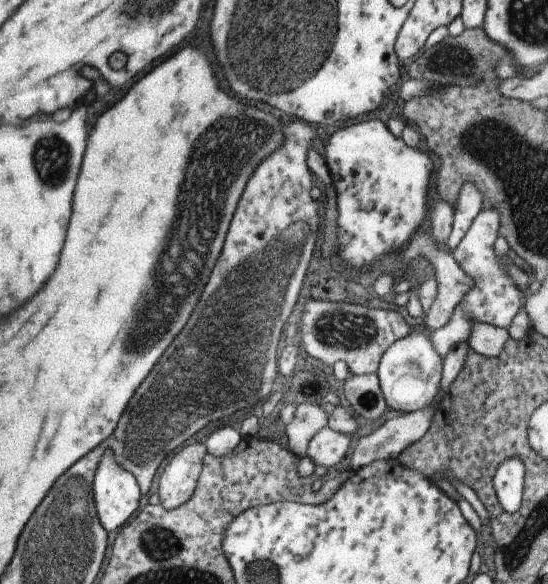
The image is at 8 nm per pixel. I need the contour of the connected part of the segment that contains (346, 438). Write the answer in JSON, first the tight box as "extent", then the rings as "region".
{"extent":[306,426,353,466],"region":[[[325,426],[309,440],[306,456],[313,465],[334,466],[339,460],[346,460],[353,446],[351,435],[336,433]]]}

